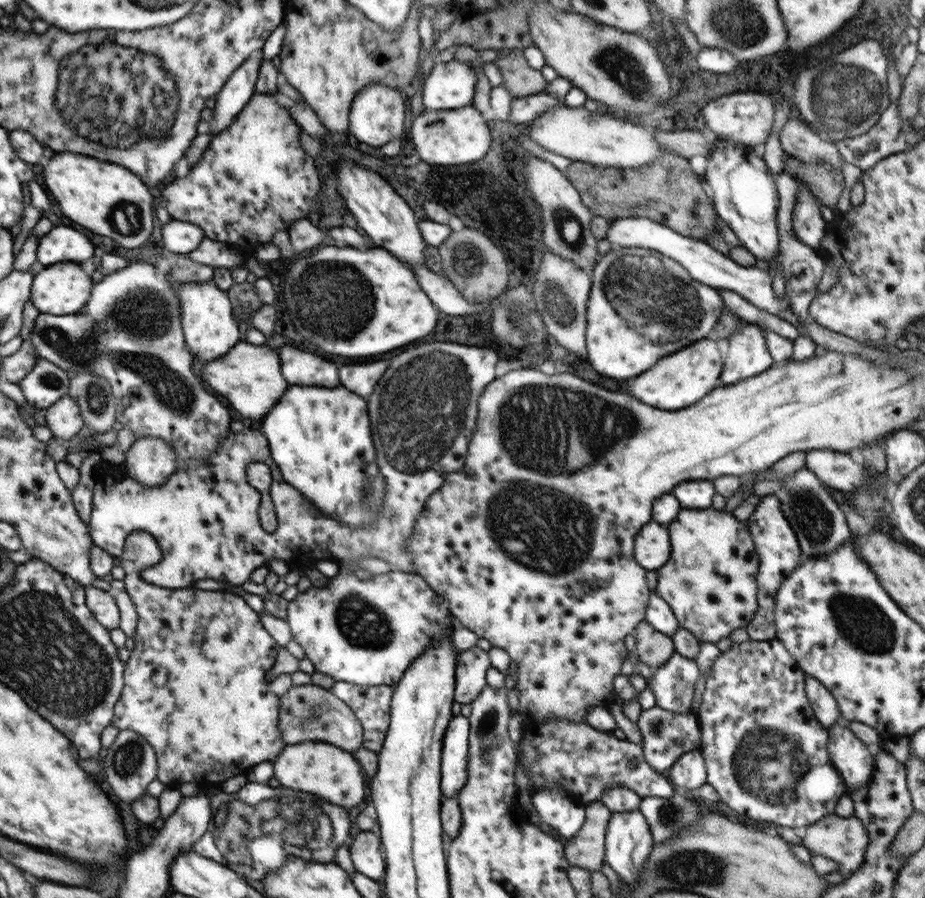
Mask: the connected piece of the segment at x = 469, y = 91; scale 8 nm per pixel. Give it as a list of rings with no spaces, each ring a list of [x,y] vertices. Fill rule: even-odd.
[[[451,60],[449,62],[437,61],[430,72],[430,75],[424,79],[424,86],[422,86],[422,96],[425,110],[454,110],[457,108],[466,107],[472,104],[475,95],[475,88],[477,83],[477,74],[471,64],[465,62],[458,62]]]

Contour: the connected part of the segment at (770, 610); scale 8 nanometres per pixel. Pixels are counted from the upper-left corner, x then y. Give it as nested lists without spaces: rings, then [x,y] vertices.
[[[773,494],[765,495],[753,507],[750,518],[747,518],[745,522],[748,524],[748,529],[750,529],[750,535],[752,535],[755,552],[758,553],[760,564],[756,573],[758,608],[755,610],[754,618],[751,618],[750,622],[745,626],[749,637],[754,641],[775,638],[774,603],[777,590],[781,582],[794,572],[794,569],[804,558],[796,534],[790,528],[784,513],[780,510],[780,505],[780,501]]]

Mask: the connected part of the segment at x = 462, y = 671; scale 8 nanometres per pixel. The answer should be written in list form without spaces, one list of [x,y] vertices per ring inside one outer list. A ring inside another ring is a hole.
[[[477,645],[457,653],[456,702],[471,704],[487,685],[487,668],[490,665],[489,654]]]

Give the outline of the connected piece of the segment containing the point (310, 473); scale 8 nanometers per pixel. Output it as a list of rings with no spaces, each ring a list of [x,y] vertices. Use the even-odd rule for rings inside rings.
[[[290,386],[286,390],[286,394],[280,398],[278,406],[273,406],[270,412],[262,419],[262,426],[260,426],[262,434],[268,441],[268,446],[271,452],[273,461],[278,465],[283,479],[296,490],[299,490],[300,494],[304,494],[304,498],[314,504],[315,508],[320,510],[324,516],[330,516],[334,520],[341,522],[342,525],[348,525],[348,527],[364,527],[364,525],[370,525],[375,518],[377,518],[377,512],[381,512],[383,506],[385,506],[385,488],[386,479],[381,473],[377,458],[375,446],[372,440],[372,432],[370,432],[370,420],[368,420],[368,412],[366,412],[366,400],[348,392],[344,386],[338,386],[338,388],[318,388],[318,386]]]

